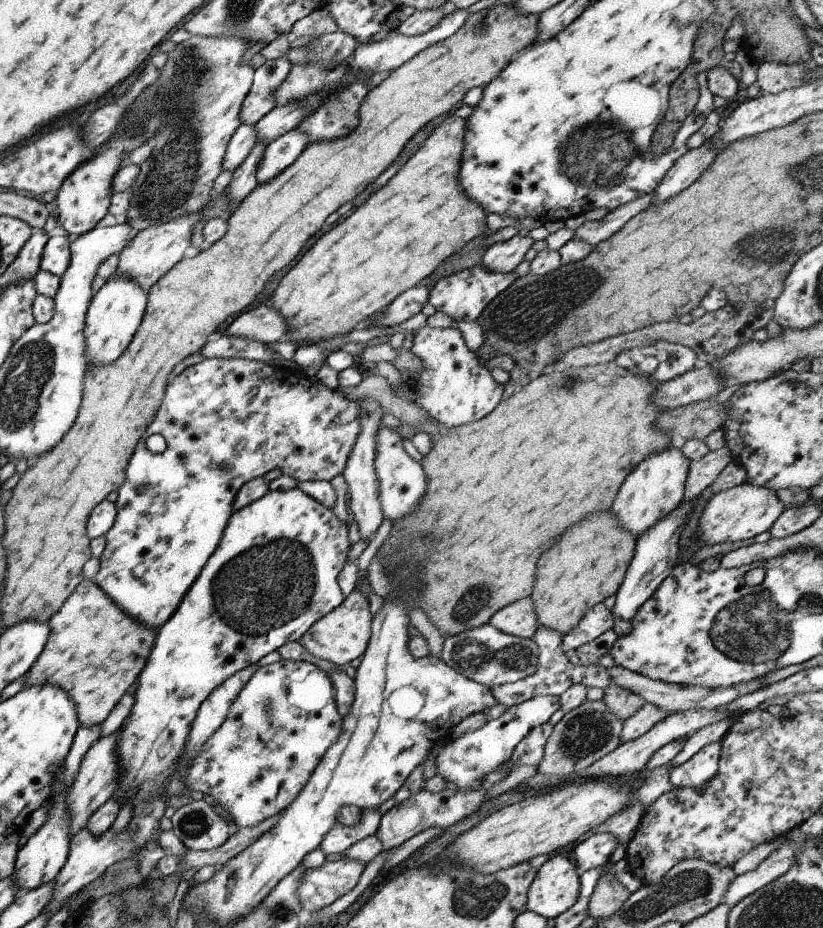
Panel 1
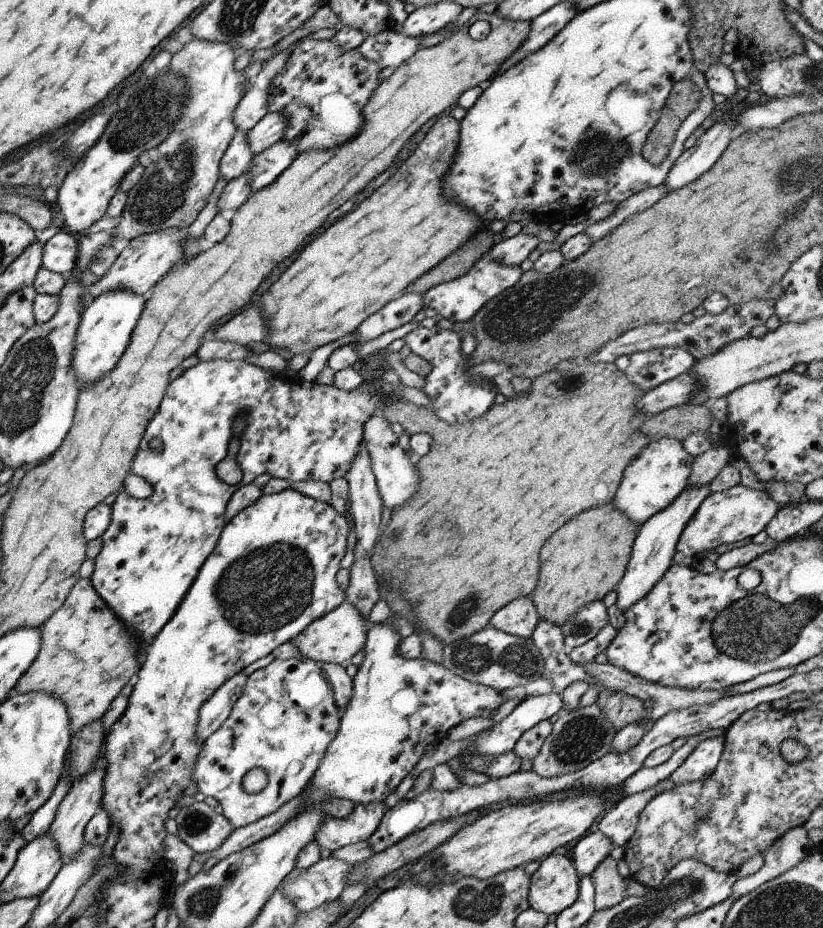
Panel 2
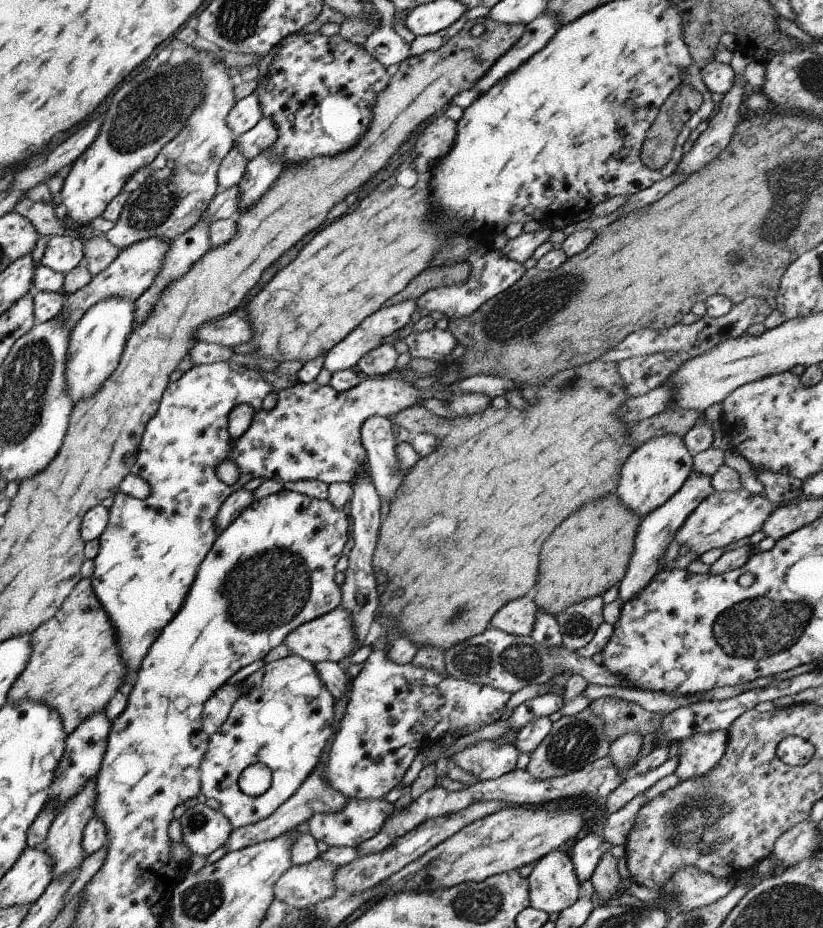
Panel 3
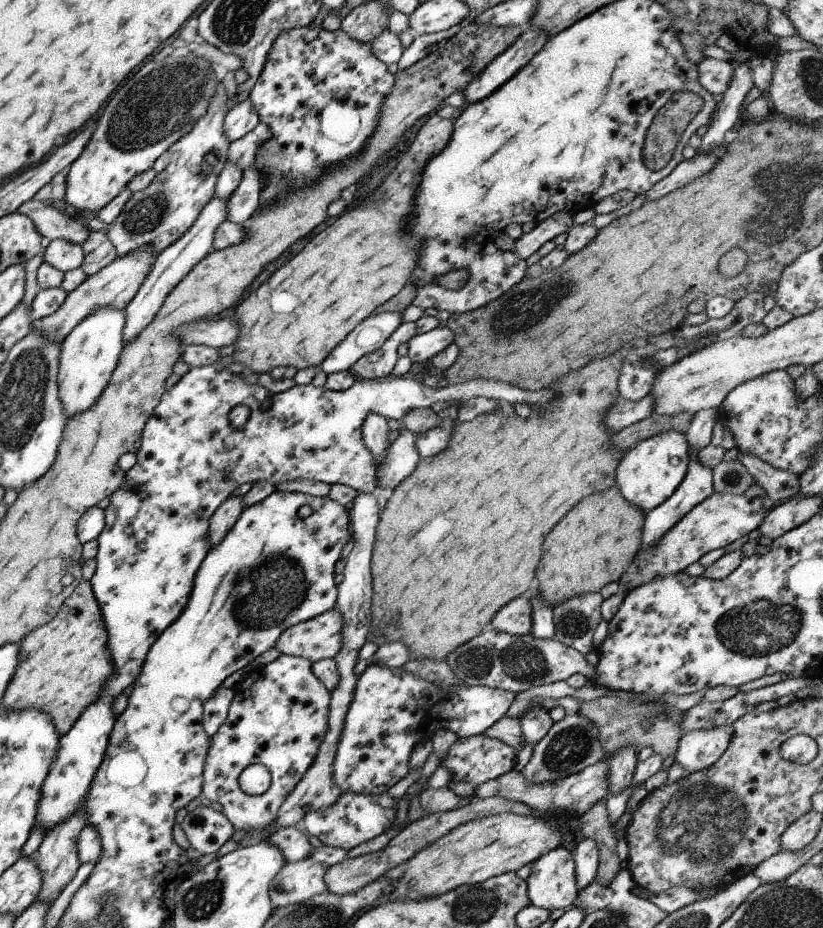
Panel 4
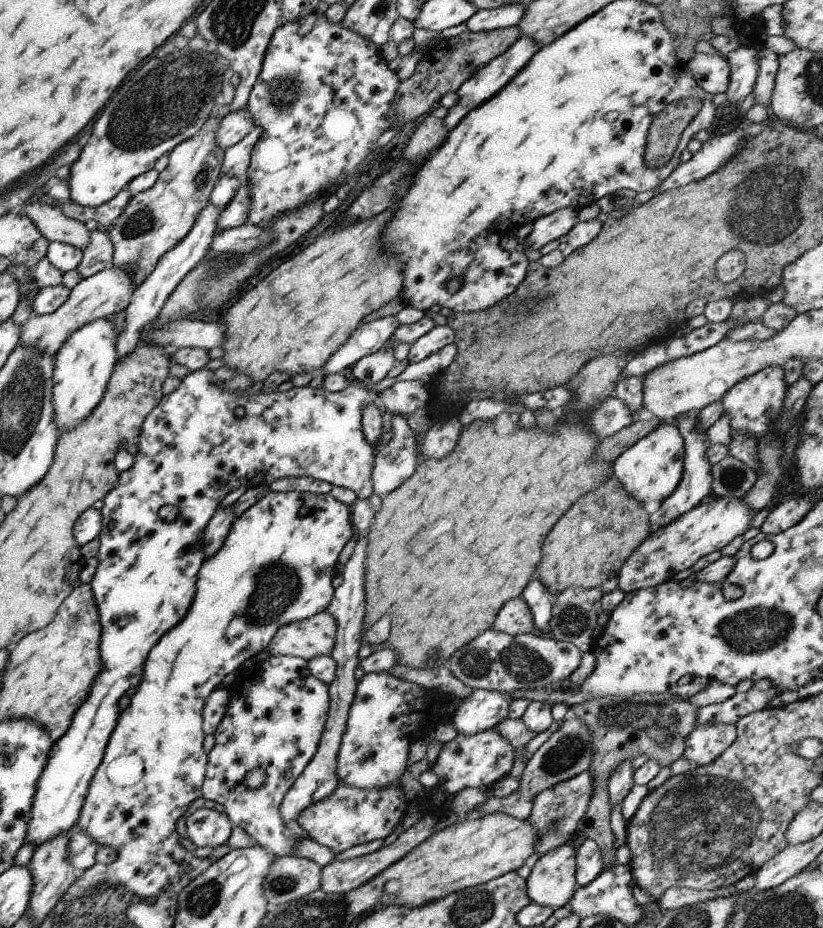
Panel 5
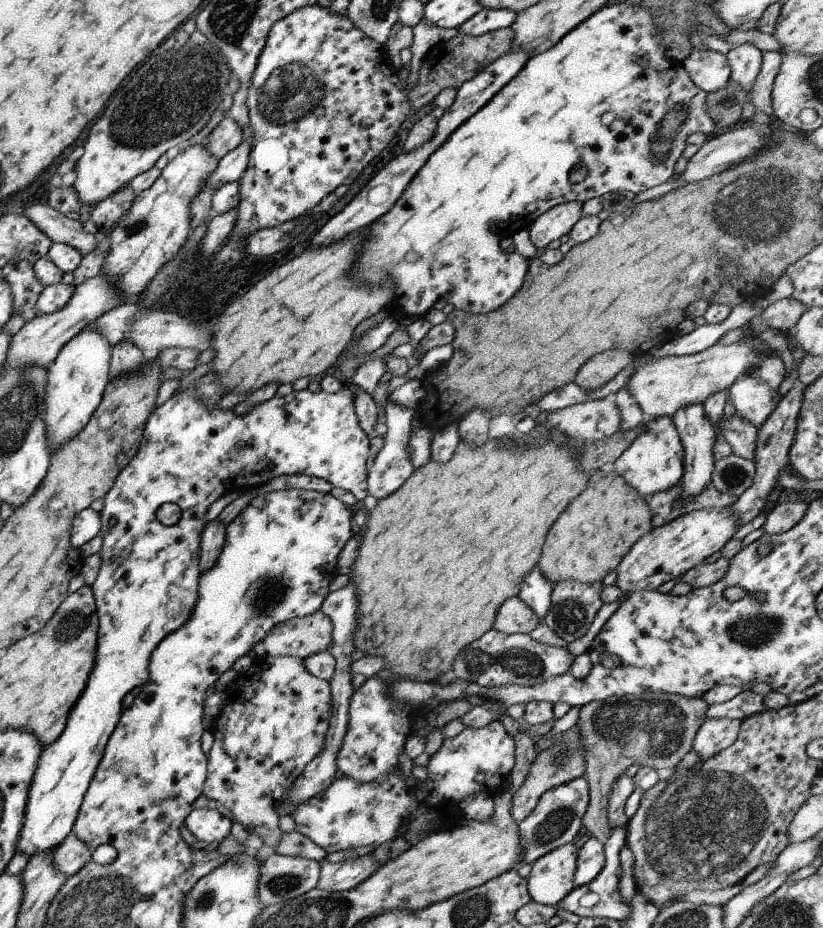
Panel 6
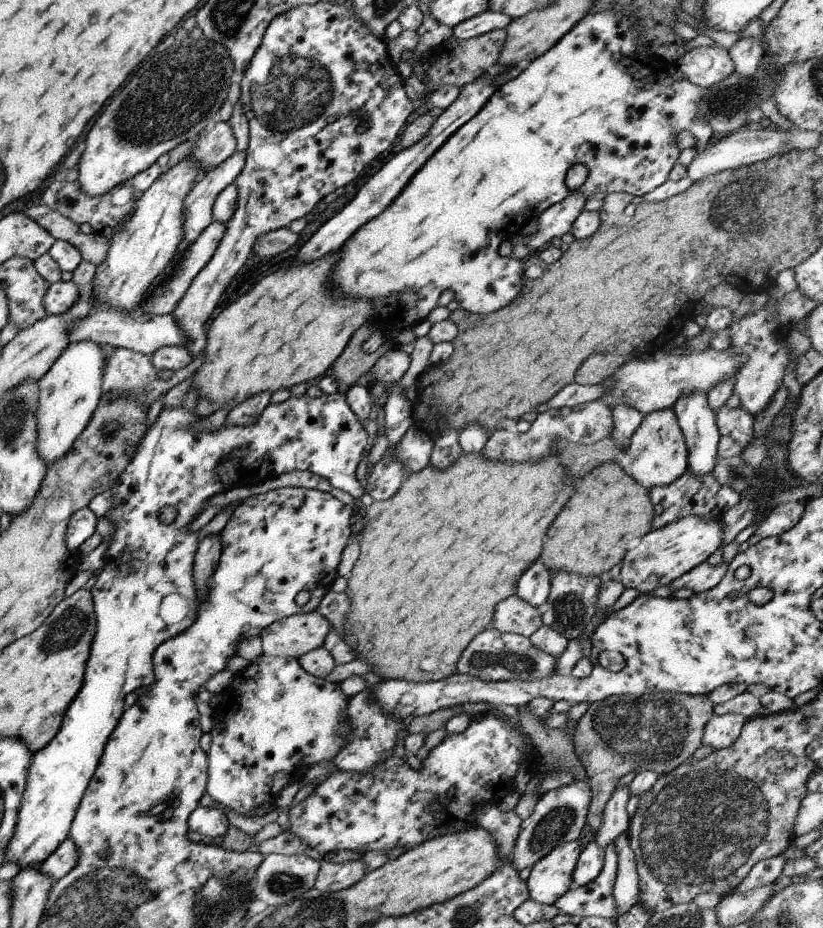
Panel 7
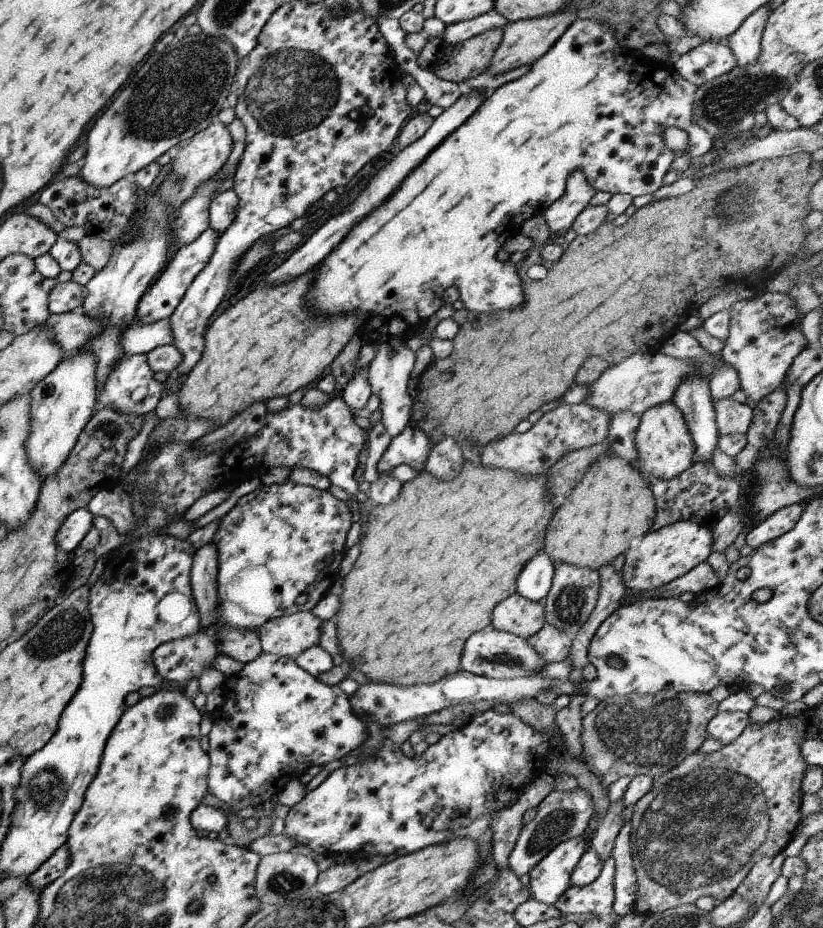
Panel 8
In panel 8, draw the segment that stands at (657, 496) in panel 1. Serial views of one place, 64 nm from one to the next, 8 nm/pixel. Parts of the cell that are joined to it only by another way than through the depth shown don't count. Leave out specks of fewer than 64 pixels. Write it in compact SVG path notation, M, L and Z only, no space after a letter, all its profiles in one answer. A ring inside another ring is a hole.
M667 401L656 404L640 414L634 436L634 448L638 458L631 464L649 480L653 477L671 479L681 475L694 460L694 444L681 411Z

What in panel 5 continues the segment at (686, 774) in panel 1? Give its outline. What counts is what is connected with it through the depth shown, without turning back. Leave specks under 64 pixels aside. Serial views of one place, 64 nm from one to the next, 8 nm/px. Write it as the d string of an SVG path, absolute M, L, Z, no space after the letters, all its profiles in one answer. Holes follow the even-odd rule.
M701 724L687 734L680 758L687 760L691 768L705 766L724 752L735 738L734 724Z

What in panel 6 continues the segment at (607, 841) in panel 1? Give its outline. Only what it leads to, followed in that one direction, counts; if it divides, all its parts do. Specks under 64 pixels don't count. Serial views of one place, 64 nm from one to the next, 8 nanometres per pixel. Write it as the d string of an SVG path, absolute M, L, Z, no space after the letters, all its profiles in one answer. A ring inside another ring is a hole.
M588 838L577 852L573 887L588 884L604 866L604 849L595 838Z

